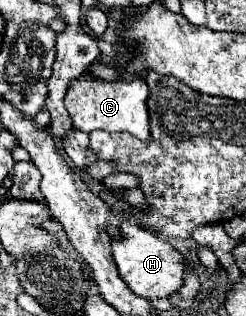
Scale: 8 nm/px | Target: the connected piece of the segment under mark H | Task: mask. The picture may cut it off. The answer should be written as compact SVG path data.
M123 222L123 238L113 240L111 244L113 260L117 264L121 280L129 286L129 290L143 298L167 298L171 292L179 290L183 284L183 256L177 252L165 238L153 236L151 232Z

